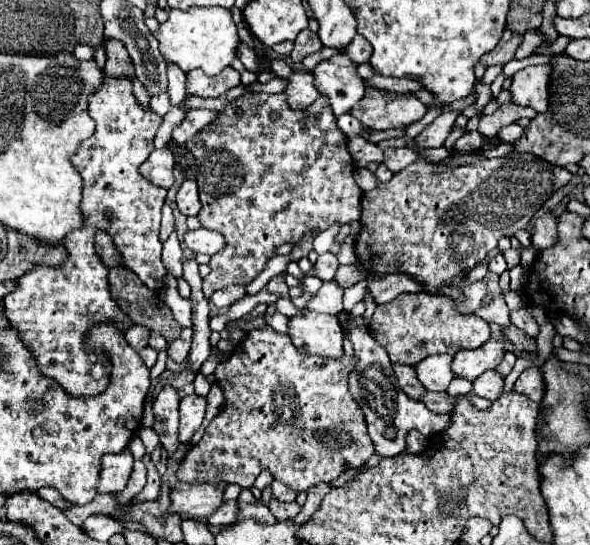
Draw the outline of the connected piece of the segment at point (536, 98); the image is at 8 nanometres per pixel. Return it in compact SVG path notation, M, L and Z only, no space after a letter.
M534 65L534 67L526 67L522 71L518 71L512 77L512 97L516 105L528 105L532 109L536 109L538 113L548 111L548 99L550 99L550 91L548 91L548 83L552 77L554 67L548 65Z

